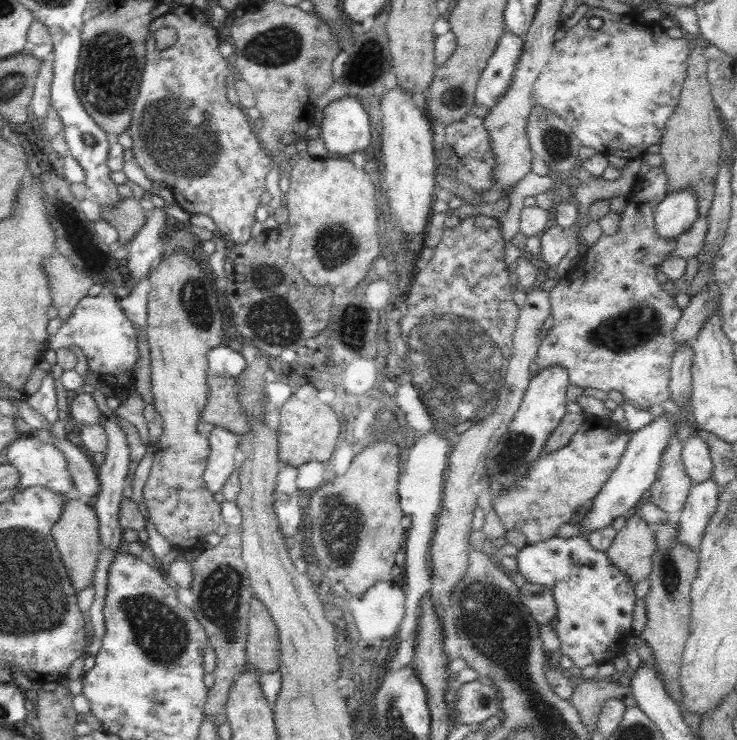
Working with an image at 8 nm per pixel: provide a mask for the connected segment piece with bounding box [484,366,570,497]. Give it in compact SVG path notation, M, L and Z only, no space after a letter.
M548 366L540 369L537 376L529 381L522 404L514 415L506 432L498 439L493 450L486 455L484 471L486 478L490 480L492 495L495 497L498 490L506 490L514 486L518 480L522 480L532 464L541 453L543 453L546 440L552 430L566 414L567 391L569 388L568 372L562 366Z

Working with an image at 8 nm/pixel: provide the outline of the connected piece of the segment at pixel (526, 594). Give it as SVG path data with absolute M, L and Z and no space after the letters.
M526 582L519 588L520 601L528 608L534 620L548 625L556 617L556 603L553 592L545 586Z

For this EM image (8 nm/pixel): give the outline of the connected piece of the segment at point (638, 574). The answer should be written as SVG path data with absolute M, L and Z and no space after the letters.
M636 512L627 519L626 525L617 531L610 548L606 550L608 558L630 584L646 580L652 572L652 557L656 552L656 536L652 528Z

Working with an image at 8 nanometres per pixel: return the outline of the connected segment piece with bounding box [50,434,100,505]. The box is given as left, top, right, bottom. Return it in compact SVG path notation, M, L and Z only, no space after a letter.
M51 434L50 442L66 458L68 472L74 484L74 490L69 494L69 498L78 499L86 505L93 505L100 491L100 482L98 482L97 468L93 465L92 459L84 454L84 450L67 439L60 439Z

